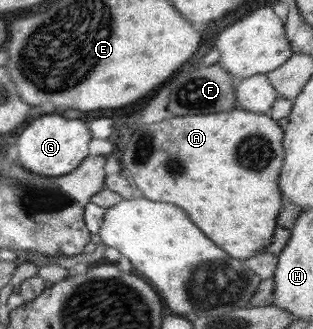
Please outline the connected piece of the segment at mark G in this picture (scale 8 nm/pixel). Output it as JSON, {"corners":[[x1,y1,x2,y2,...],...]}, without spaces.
{"corners":[[42,116,38,120,30,119,26,130,20,134,18,140,18,164,22,164,26,170,42,176,62,176,73,172,82,160,89,156,88,142,90,142,90,130,88,124,82,120,68,120,62,116]]}

